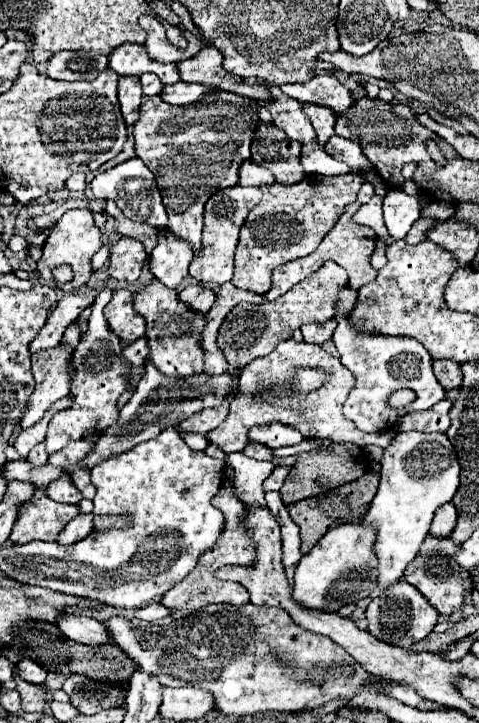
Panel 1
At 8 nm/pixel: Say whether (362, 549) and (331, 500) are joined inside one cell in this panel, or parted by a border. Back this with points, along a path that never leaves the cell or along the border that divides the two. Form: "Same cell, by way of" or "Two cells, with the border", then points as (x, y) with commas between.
Two cells, with the border (302, 555), (309, 553), (318, 544), (318, 541), (320, 541), (320, 539), (330, 529), (333, 529), (334, 527), (340, 525), (360, 523)

